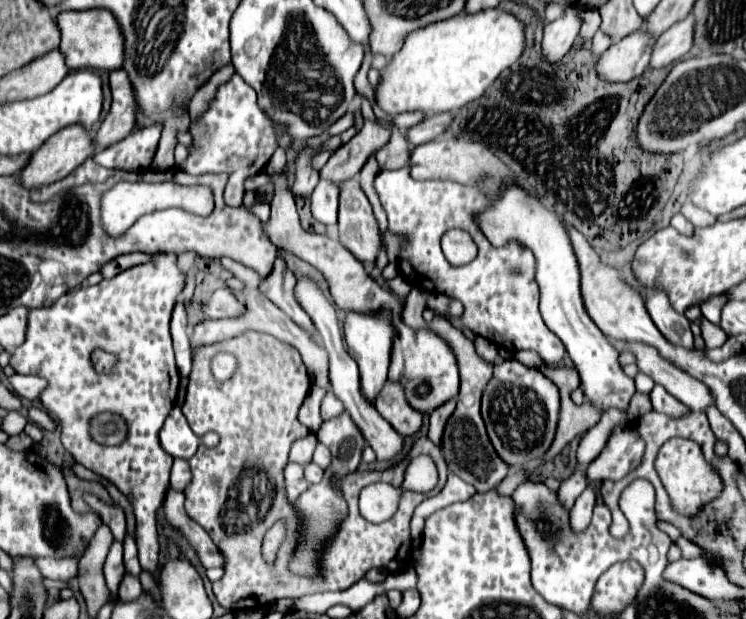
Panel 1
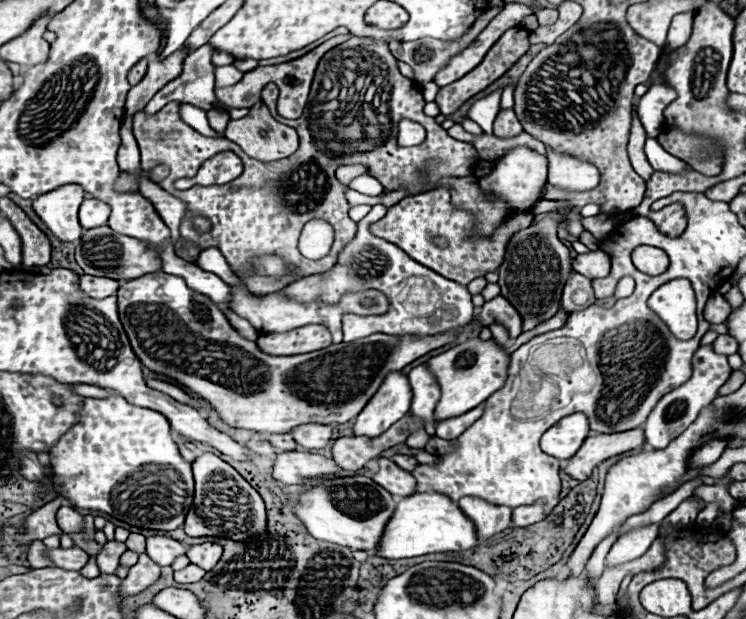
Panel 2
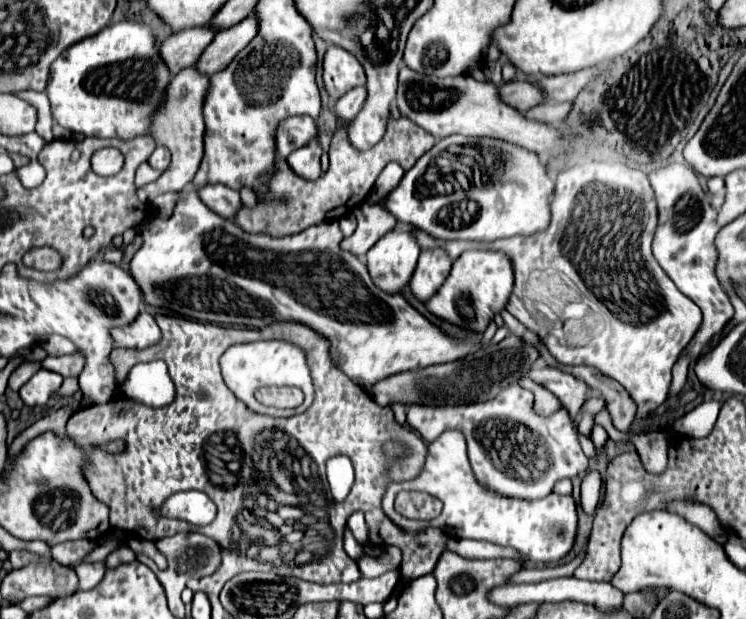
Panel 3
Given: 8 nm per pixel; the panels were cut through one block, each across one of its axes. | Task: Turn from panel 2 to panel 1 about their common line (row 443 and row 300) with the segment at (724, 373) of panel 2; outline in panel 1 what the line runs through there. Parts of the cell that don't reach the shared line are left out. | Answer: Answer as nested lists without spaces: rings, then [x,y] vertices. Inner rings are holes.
[[[646,288],[646,308],[666,340],[684,348],[694,348],[688,318],[672,308],[668,294],[664,290]]]

